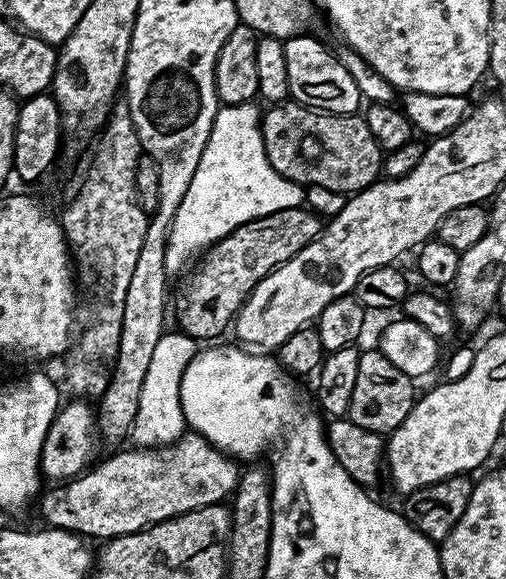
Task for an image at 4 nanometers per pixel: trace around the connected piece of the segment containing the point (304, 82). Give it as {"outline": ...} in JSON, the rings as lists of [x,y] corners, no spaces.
{"outline":[[[308,34],[292,36],[285,43],[285,66],[289,69],[290,99],[306,108],[332,116],[350,116],[361,108],[361,97],[353,74],[341,66],[338,55]]]}

